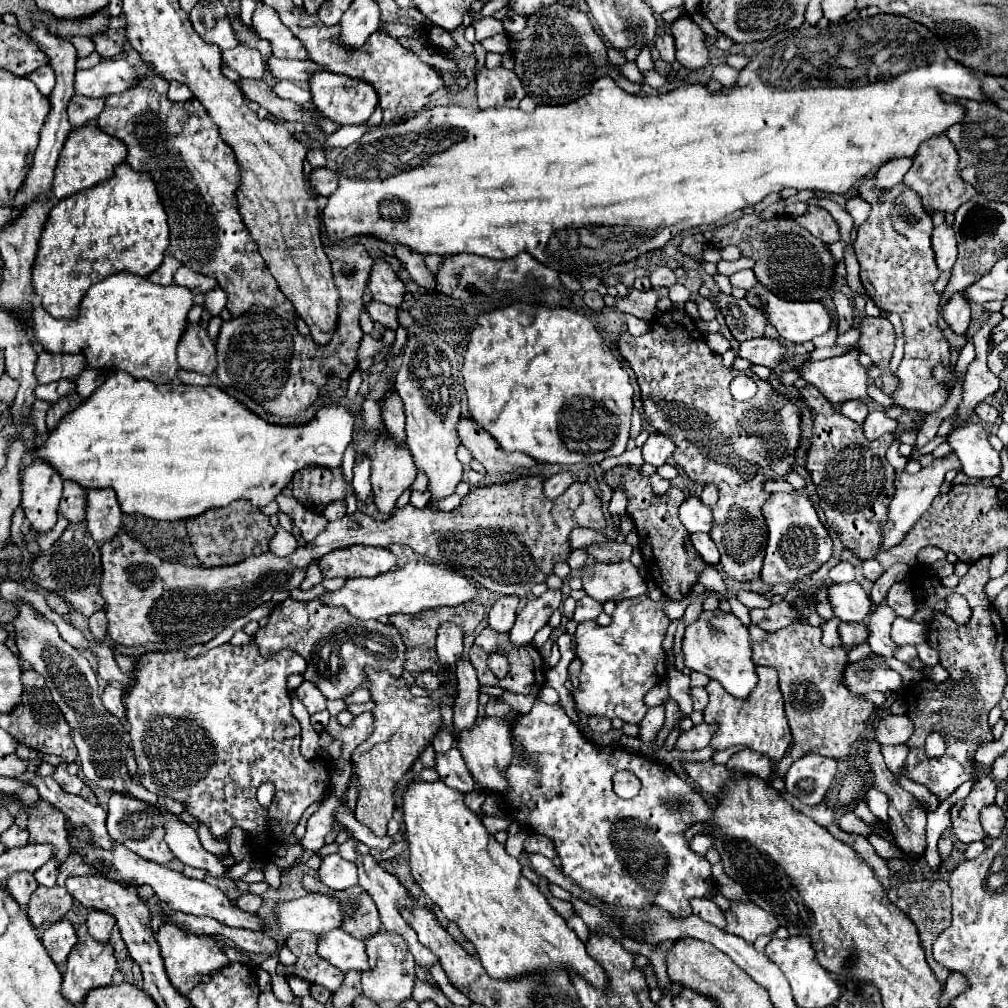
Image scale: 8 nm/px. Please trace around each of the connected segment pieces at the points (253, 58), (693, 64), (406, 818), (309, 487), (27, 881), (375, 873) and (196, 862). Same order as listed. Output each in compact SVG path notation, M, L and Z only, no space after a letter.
M237 46L233 50L225 50L223 52L223 62L239 72L243 78L251 78L251 80L261 80L265 76L265 64L261 54L255 48L247 48L247 46Z
M681 16L671 24L671 34L677 46L677 62L685 68L697 70L707 64L707 48L705 48L705 34L693 22L691 16Z
M441 778L435 780L435 782L423 782L423 780L409 782L409 786L407 786L405 794L403 794L403 822L405 822L405 840L407 840L407 846L409 846L411 874L413 874L415 882L417 882L417 884L421 886L421 890L433 900L433 904L437 904L437 906L441 908L441 912L445 914L445 918L451 920L451 922L455 922L455 924L459 926L459 930L465 934L465 938L467 938L469 942L473 942L473 946L475 946L475 950L477 950L477 956L479 956L483 968L487 970L487 974L489 974L491 978L509 980L509 978L515 978L515 976L523 976L523 974L527 974L527 972L533 972L533 970L537 970L537 968L549 968L549 970L551 970L551 968L555 968L555 966L559 964L559 966L571 966L571 968L575 968L589 984L593 984L593 986L597 986L597 988L603 988L603 986L605 986L605 982L607 982L605 978L607 978L607 976L605 976L603 968L585 952L585 944L577 938L577 934L575 934L573 930L569 930L565 918L561 918L561 916L551 908L551 904L549 904L547 898L539 892L539 888L533 886L533 884L521 874L519 860L513 858L513 856L509 856L509 854L505 852L505 846L499 844L499 842L495 840L495 836L485 830L485 826L483 826L483 822L481 822L481 816L479 816L477 812L473 812L473 810L467 808L467 804L465 804L465 794L463 794L463 792L459 792L459 790L455 790L455 788L451 788L451 786L447 786Z
M303 468L291 480L293 496L303 502L311 512L323 514L325 506L335 500L345 500L347 488L341 468Z
M17 872L15 876L9 876L9 880L5 882L7 890L11 892L11 896L15 896L15 900L25 906L31 898L31 892L37 888L37 880L31 872Z
M349 838L343 846L339 846L339 854L341 854L341 858L345 858L345 860L357 864L357 868L359 868L359 886L373 898L373 902L375 902L375 906L377 906L377 910L379 910L379 916L381 916L381 922L383 922L385 930L387 930L387 932L397 932L397 934L401 934L401 936L407 940L409 950L411 950L411 954L415 956L415 962L421 964L423 968L429 968L433 962L437 962L435 956L433 956L433 952L431 952L429 948L425 948L425 946L417 940L415 930L403 920L403 916L401 916L401 912L399 912L399 908L401 908L399 904L405 904L405 902L407 902L407 890L399 884L399 880L397 880L393 874L389 874L387 870L383 870L371 854L361 854L361 852L357 850L357 840L355 840L355 838Z
M159 806L159 810L165 814L167 822L165 822L165 840L171 848L171 852L187 866L193 866L193 868L201 868L205 870L211 878L227 878L227 872L229 868L219 860L219 856L207 852L201 842L199 842L199 836L197 832L187 826L185 822L181 822L177 816L173 816L171 812L163 810Z

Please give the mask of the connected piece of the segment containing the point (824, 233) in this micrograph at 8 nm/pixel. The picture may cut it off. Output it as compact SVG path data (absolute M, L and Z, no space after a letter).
M809 202L807 204L807 210L803 216L797 218L797 222L807 228L815 238L823 240L825 244L833 244L833 242L839 242L841 240L841 234L839 234L839 224L833 220L833 216L819 208L817 204Z

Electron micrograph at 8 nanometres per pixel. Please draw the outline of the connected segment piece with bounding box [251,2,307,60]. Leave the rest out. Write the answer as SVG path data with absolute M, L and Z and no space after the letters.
M257 2L251 18L251 26L257 30L257 34L263 40L271 42L271 50L275 58L297 58L297 60L307 58L305 46L293 36L293 32L287 26L283 26L279 14L267 4Z

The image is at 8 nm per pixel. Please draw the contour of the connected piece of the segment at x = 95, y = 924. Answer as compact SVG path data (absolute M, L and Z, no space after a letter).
M91 910L89 916L87 916L87 928L89 928L89 934L95 938L95 940L103 940L107 942L109 936L111 936L111 930L115 926L115 918L107 912L99 912L99 910Z

